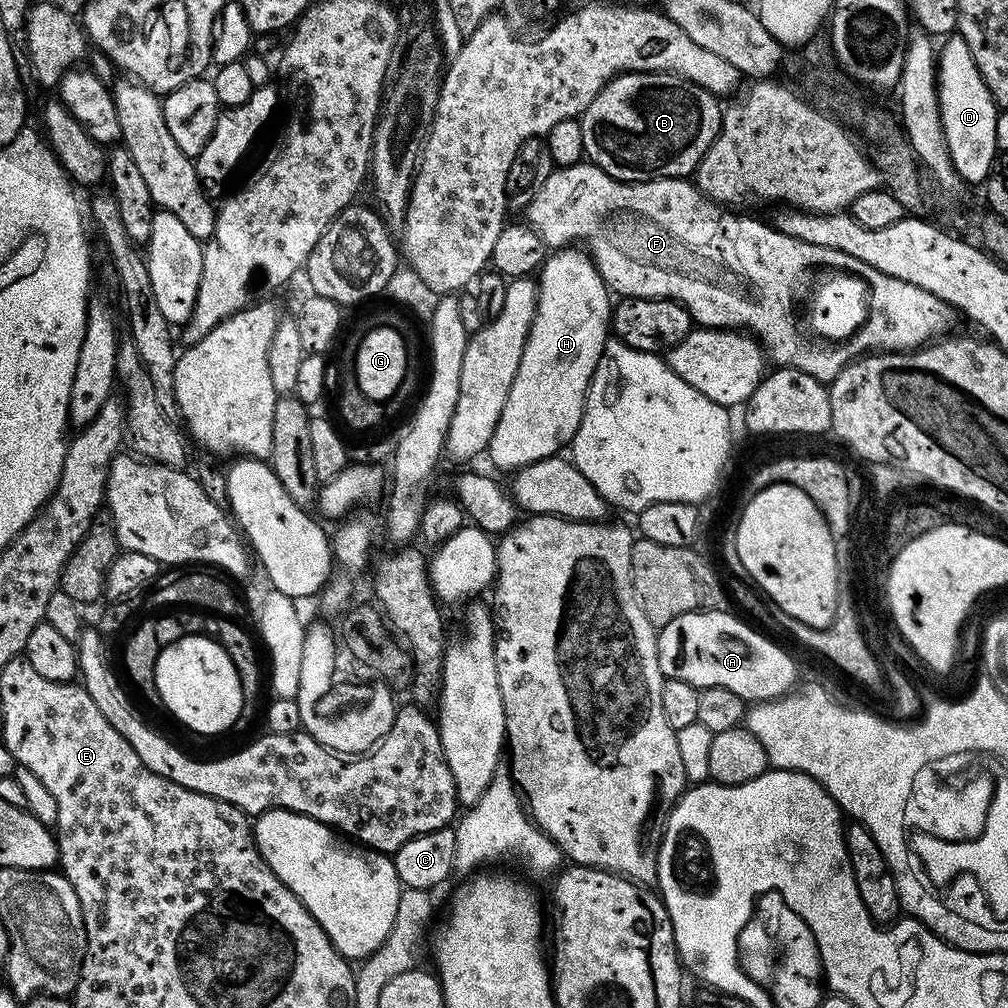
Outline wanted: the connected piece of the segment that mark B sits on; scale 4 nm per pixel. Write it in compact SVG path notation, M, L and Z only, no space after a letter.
M621 72L609 80L578 119L584 155L591 163L615 180L645 184L647 180L683 180L695 173L720 132L722 104L702 86L673 72Z

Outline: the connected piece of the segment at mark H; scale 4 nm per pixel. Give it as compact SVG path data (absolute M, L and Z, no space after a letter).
M576 246L561 248L553 251L540 265L536 286L536 313L528 331L526 346L522 350L518 374L514 374L506 406L502 406L498 426L494 426L494 434L486 449L486 456L492 459L494 467L509 470L524 468L547 456L557 455L563 444L564 447L571 445L582 422L584 403L588 397L588 387L594 378L594 370L610 339L613 307L610 289L587 251Z

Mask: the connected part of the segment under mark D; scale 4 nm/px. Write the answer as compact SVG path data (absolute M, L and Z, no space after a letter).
M952 34L941 44L938 48L938 59L935 61L936 92L946 146L949 148L953 166L963 183L968 186L983 185L998 155L994 134L998 105L993 100L970 54L970 46L966 46L964 39L959 34Z

